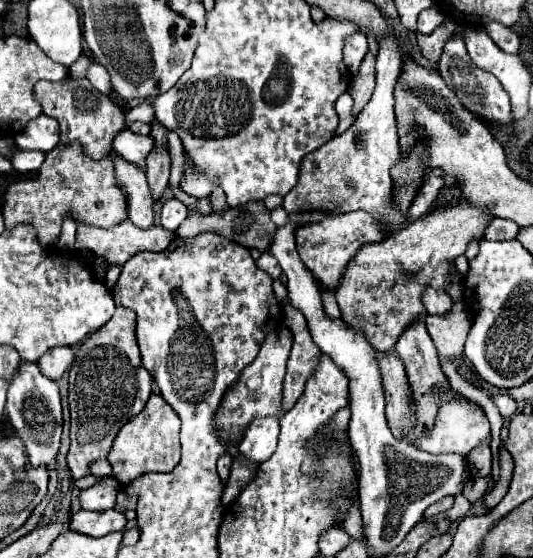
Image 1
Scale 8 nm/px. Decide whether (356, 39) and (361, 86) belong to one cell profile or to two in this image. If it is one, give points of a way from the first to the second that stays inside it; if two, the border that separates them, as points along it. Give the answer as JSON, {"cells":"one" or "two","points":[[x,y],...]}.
{"cells":"two","points":[[353,76],[359,71],[359,66],[361,65],[361,62],[363,61],[365,54],[369,50]]}

